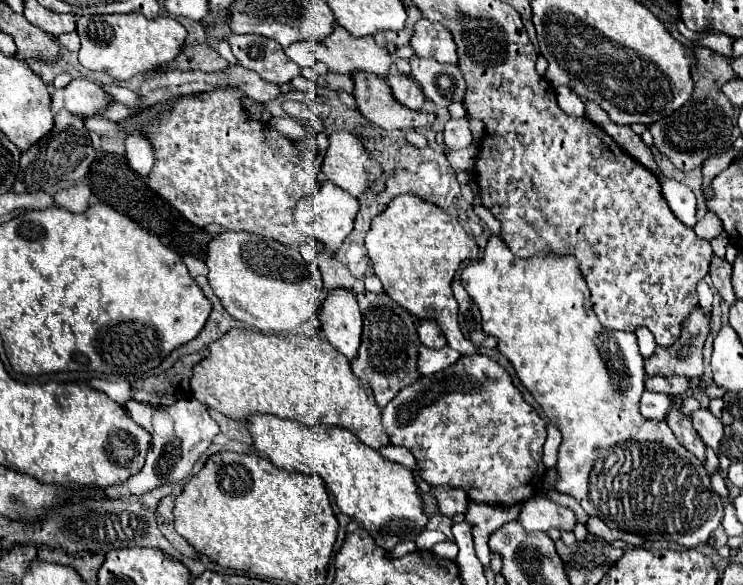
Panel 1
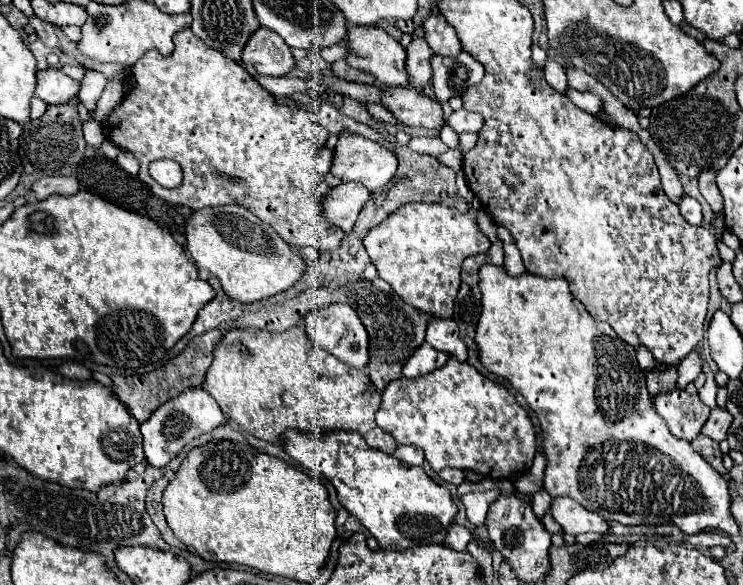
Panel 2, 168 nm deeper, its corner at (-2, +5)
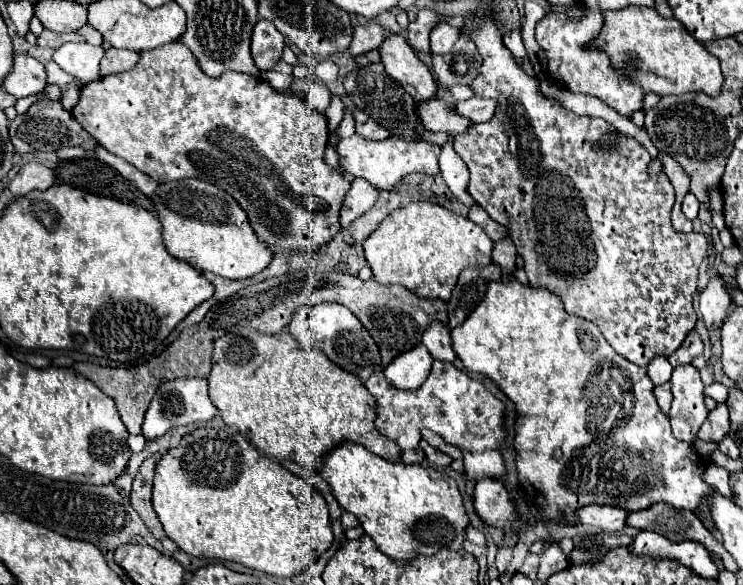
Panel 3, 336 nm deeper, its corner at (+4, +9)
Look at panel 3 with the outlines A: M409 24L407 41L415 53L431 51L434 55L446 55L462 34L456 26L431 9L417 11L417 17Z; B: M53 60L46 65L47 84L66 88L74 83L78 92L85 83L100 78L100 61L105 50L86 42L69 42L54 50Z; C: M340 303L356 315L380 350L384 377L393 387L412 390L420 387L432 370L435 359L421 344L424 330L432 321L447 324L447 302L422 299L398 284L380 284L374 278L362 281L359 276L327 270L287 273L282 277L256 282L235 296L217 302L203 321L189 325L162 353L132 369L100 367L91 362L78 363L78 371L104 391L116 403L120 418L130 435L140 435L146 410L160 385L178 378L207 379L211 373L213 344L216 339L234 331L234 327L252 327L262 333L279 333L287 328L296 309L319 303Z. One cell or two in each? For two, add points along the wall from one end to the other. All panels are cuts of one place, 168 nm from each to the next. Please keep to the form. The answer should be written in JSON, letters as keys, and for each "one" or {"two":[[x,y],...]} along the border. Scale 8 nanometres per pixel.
{"A":{"two":[[442,19],[432,27],[429,33],[428,39],[431,50]]},"B":{"two":[[53,59],[66,72],[85,82]]},"C":{"two":[[421,344],[417,344],[409,350],[400,353],[382,369]]}}

